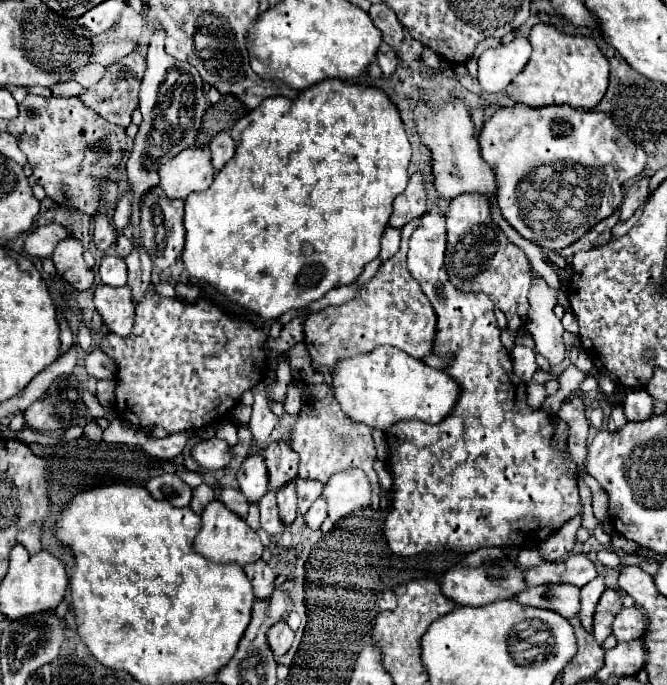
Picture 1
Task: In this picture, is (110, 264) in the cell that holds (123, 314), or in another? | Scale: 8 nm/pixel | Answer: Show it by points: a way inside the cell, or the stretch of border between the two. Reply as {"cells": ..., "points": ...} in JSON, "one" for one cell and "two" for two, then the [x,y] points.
{"cells":"two","points":[[98,281],[100,283],[108,284],[109,286],[119,287],[126,285]]}

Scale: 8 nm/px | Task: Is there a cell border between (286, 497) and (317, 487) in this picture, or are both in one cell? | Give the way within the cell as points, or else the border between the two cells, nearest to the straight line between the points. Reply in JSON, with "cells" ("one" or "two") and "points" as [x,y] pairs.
{"cells":"two","points":[[296,479],[298,513]]}

